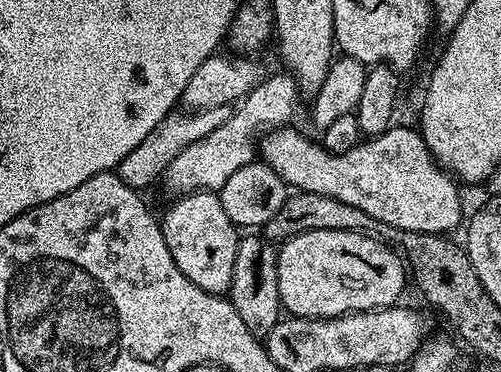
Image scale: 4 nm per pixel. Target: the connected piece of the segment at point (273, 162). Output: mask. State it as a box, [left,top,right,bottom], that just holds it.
[260,125,463,235]

